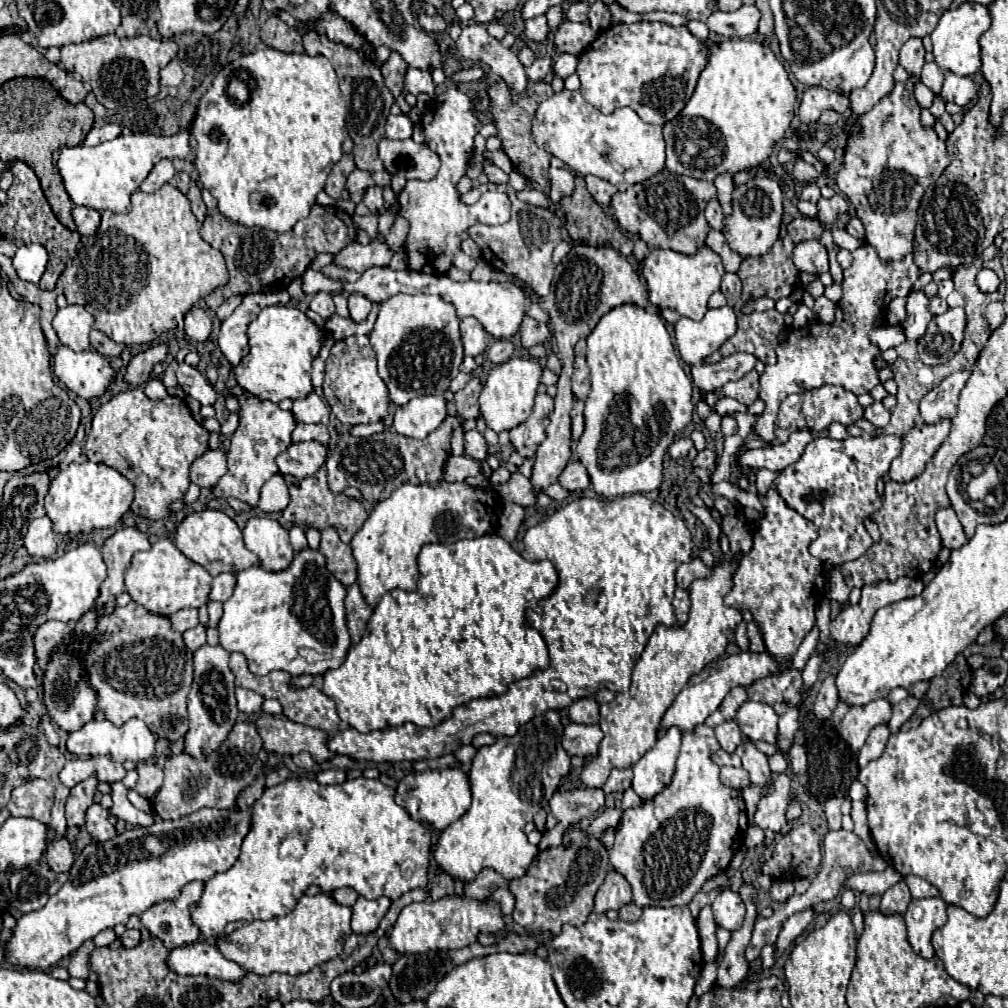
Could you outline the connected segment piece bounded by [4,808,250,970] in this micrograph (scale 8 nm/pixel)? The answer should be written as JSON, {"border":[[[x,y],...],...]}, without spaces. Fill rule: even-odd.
{"border":[[[210,808],[206,812],[200,810],[192,816],[186,816],[176,822],[166,822],[166,820],[158,818],[148,828],[126,830],[124,834],[116,836],[114,840],[88,844],[80,852],[80,856],[76,856],[76,860],[70,868],[68,882],[52,898],[48,898],[48,902],[40,910],[22,914],[16,920],[10,940],[4,944],[4,960],[10,962],[12,966],[48,970],[52,964],[56,964],[64,956],[70,956],[72,952],[76,952],[88,938],[94,938],[98,932],[102,932],[106,928],[114,928],[116,924],[126,924],[132,914],[140,916],[150,906],[180,896],[180,890],[188,882],[192,882],[192,880],[206,882],[214,874],[226,872],[236,862],[236,858],[240,854],[240,842],[244,840],[248,830],[250,830],[250,812],[248,810],[234,812],[234,810],[216,810],[216,808],[212,810]],[[204,822],[206,822],[206,832],[208,832],[206,836],[210,836],[212,844],[204,844]],[[152,836],[158,838],[160,842],[172,840],[170,848],[168,850],[164,848],[158,854],[152,854],[144,846],[144,840],[150,840]]]}

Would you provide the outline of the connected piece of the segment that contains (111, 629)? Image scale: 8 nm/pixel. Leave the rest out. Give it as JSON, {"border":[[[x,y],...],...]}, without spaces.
{"border":[[[136,602],[116,608],[106,618],[100,618],[98,630],[108,632],[110,638],[104,642],[92,642],[84,658],[90,684],[98,694],[98,712],[116,726],[122,726],[130,718],[140,718],[158,738],[166,738],[170,742],[182,738],[188,732],[186,702],[192,684],[192,652],[184,646],[182,634],[170,628],[168,618],[154,616]]]}

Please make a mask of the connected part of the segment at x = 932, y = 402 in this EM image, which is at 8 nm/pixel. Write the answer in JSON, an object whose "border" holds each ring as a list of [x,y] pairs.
{"border":[[[968,370],[954,372],[940,382],[940,386],[932,388],[920,402],[920,414],[926,424],[938,424],[944,418],[952,418],[956,414],[958,394],[970,378]]]}

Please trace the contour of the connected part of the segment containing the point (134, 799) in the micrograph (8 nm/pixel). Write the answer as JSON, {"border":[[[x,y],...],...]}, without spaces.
{"border":[[[130,790],[130,792],[128,792],[128,800],[130,800],[138,810],[142,810],[142,812],[150,814],[152,818],[156,818],[156,812],[152,810],[152,802],[150,802],[150,800],[142,798],[142,796],[140,796],[140,794],[136,794],[134,790]]]}

